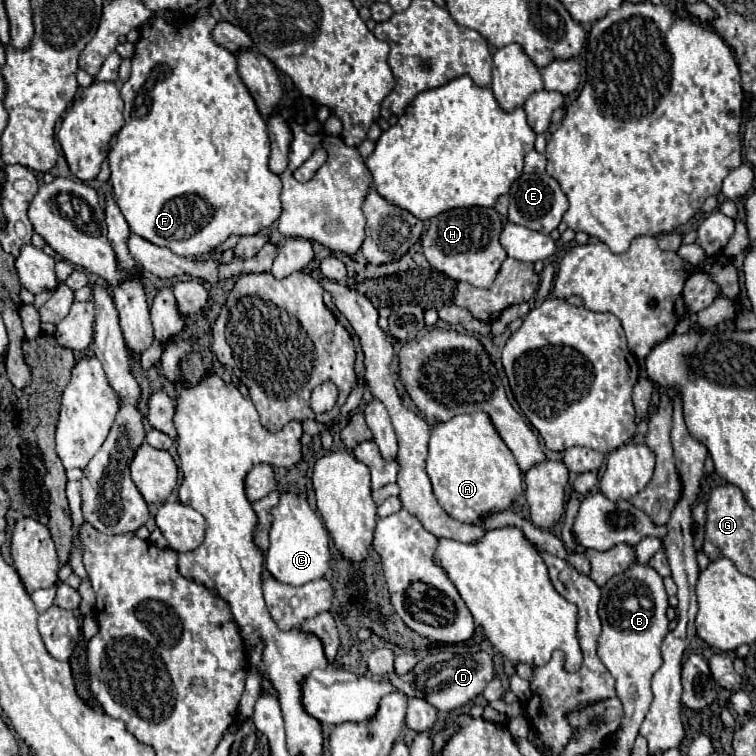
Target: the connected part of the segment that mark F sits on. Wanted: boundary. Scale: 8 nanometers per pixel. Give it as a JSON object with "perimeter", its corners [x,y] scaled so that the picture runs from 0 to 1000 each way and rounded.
{"perimeter":[[[263,12],[250,30],[202,20],[184,36],[173,99],[160,112],[165,165],[142,208],[149,261],[173,306],[242,340],[271,337],[303,311],[321,313],[353,303],[374,279],[372,237],[353,218],[353,163],[313,97],[313,73],[287,60],[279,46],[287,30],[279,12]]]}

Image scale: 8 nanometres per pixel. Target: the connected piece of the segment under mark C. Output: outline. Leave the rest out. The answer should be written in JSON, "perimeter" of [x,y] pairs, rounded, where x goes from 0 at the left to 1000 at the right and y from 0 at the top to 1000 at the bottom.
{"perimeter":[[[390,639],[372,652],[369,668],[358,673],[361,692],[356,702],[356,729],[351,734],[353,755],[372,771],[380,774],[403,774],[409,769],[425,766],[435,753],[435,705],[425,689],[425,684],[411,673],[406,660],[396,657]]]}

